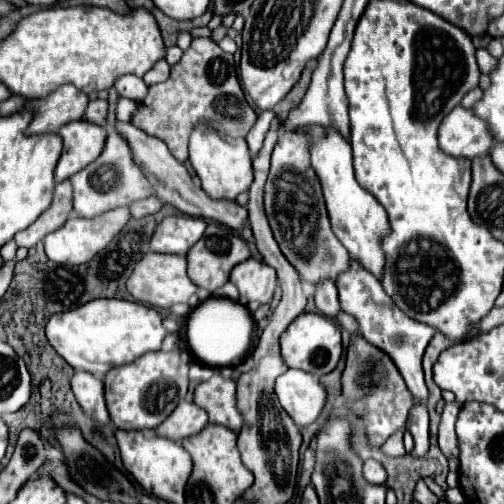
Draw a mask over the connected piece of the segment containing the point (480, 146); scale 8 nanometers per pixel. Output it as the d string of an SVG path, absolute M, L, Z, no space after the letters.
M455 107L439 127L439 147L453 157L473 159L489 153L493 137L483 119L477 119L471 109Z

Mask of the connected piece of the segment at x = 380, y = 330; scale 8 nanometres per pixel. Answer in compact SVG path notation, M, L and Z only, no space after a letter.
M351 259L349 267L337 277L337 289L339 289L341 309L357 319L359 331L363 333L363 337L369 343L373 343L377 347L383 347L383 351L391 355L391 359L395 361L399 373L403 375L413 399L419 401L419 403L427 403L429 391L427 391L427 385L425 385L425 379L423 379L421 359L423 359L427 343L433 339L437 329L431 327L431 325L419 323L415 319L409 319L393 303L393 299L389 299L389 295L385 295L379 279L375 275L371 275L357 259Z

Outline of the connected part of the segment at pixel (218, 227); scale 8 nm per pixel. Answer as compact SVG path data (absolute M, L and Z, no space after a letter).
M209 223L205 229L205 235L187 253L187 275L197 287L203 287L209 293L213 293L229 281L231 269L249 257L251 257L249 247L235 229L225 227L221 223Z

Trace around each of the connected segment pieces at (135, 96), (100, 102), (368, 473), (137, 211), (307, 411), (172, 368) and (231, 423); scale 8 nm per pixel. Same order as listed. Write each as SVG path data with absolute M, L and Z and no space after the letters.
M123 75L121 79L115 81L115 89L119 95L123 97L129 97L133 101L139 101L147 95L147 89L145 89L145 81L137 75Z
M91 99L85 109L85 121L95 125L105 125L107 115L107 101L105 99Z
M369 459L369 461L363 463L363 477L365 477L367 483L373 483L373 485L387 481L387 473L385 473L383 465L375 459Z
M147 197L147 199L141 199L141 201L133 201L129 205L131 217L135 217L135 219L145 217L145 215L151 215L151 213L157 213L159 209L161 209L161 201L159 199L153 199L153 197Z
M287 369L275 383L281 407L299 425L311 425L323 411L327 391L323 383L301 369Z
M179 351L145 353L133 363L111 369L105 377L105 401L111 421L119 429L155 429L185 399L189 387L187 363Z
M213 375L195 389L195 403L209 415L209 423L219 423L231 431L241 429L241 413L237 409L237 383Z

